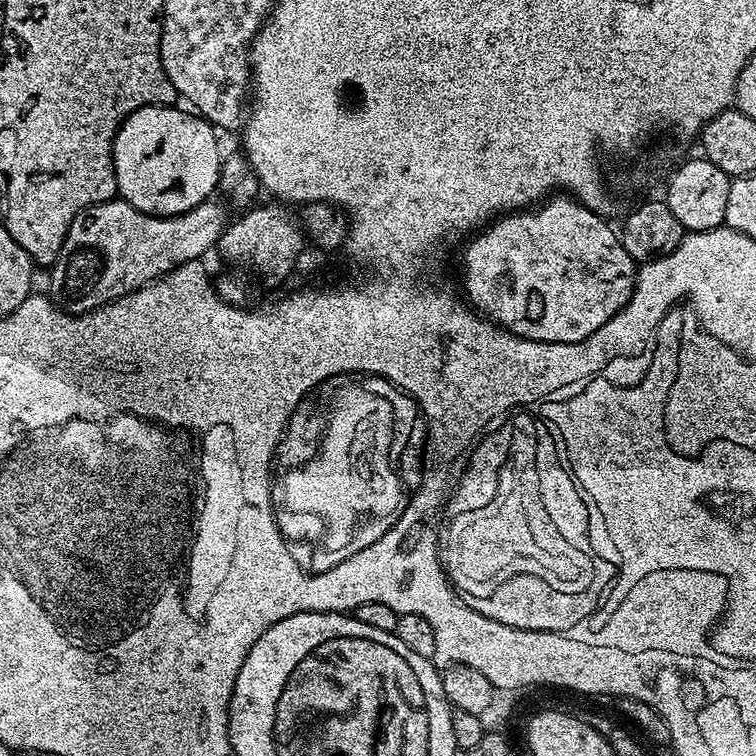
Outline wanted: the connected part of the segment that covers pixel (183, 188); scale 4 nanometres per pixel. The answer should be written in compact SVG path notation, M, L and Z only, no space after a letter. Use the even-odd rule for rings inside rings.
M155 104L134 110L120 123L120 129L112 140L112 165L116 171L116 186L119 195L139 212L149 212L151 216L177 216L198 206L217 191L222 159L220 144L216 141L217 129L203 116L191 115L187 116L180 106Z

